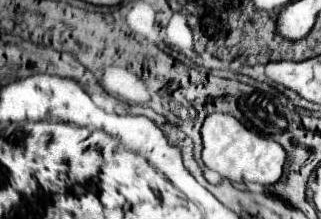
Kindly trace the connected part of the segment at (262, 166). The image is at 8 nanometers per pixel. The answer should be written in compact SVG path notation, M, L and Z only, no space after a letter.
M212 113L206 117L202 125L202 161L208 169L218 171L226 179L234 183L260 183L260 185L274 185L282 177L282 167L286 153L280 143L262 133L246 129L240 121L226 113Z

